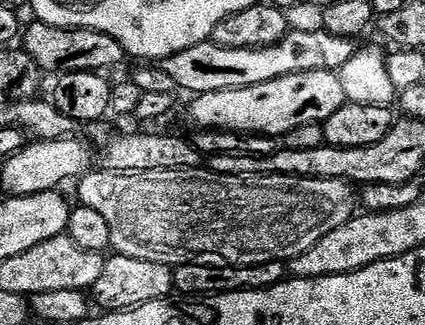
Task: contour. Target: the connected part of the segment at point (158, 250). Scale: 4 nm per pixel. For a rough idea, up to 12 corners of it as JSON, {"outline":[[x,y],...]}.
{"outline":[[93,169],[112,250],[170,267],[291,260],[353,183]]}

